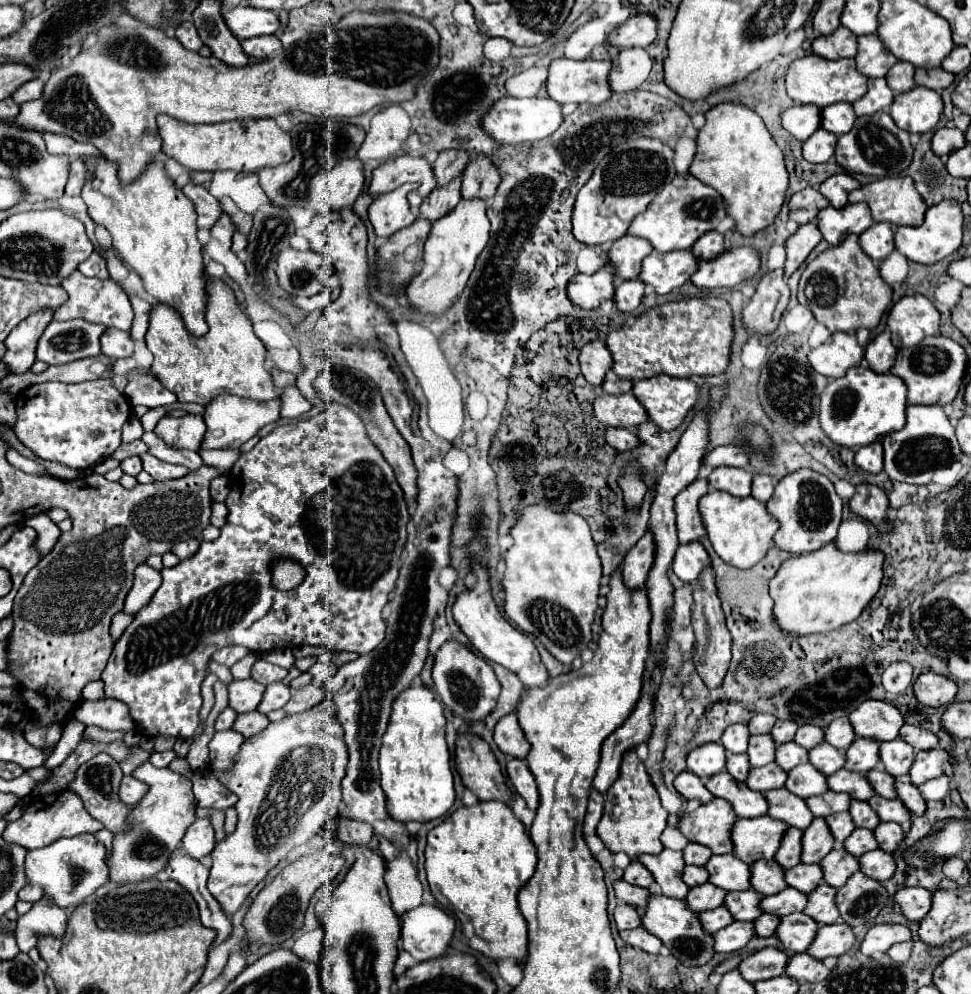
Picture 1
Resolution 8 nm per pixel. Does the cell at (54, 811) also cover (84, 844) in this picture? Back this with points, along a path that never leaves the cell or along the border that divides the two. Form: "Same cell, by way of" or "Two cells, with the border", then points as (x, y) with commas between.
Two cells, with the border (28, 850), (46, 847), (60, 838), (71, 838), (87, 833), (94, 834)

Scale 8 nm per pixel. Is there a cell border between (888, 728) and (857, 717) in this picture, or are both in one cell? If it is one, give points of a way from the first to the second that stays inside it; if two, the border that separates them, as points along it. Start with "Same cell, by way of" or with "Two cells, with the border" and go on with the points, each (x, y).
Same cell, by way of (873, 720)

